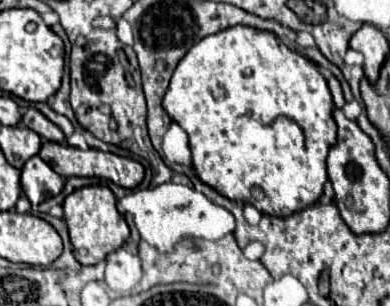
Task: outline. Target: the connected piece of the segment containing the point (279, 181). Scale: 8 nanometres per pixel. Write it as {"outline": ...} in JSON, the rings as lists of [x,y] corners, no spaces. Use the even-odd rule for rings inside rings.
{"outline":[[[235,26],[235,28],[223,30],[223,32],[205,36],[201,42],[197,42],[189,50],[189,54],[185,54],[185,58],[179,62],[177,70],[173,72],[169,90],[167,90],[165,98],[163,98],[163,108],[171,116],[171,120],[177,122],[189,134],[189,146],[191,146],[191,154],[193,154],[193,170],[197,172],[201,182],[213,186],[225,198],[235,200],[239,204],[251,204],[259,212],[269,214],[269,216],[287,218],[289,214],[295,214],[297,210],[305,210],[305,208],[317,204],[319,198],[323,196],[325,182],[329,180],[327,178],[327,164],[325,164],[325,160],[327,160],[329,150],[337,144],[337,124],[333,120],[333,98],[331,98],[331,92],[329,92],[329,86],[327,86],[327,80],[319,72],[319,68],[311,60],[307,60],[305,56],[293,52],[275,34],[249,30],[247,26]],[[291,112],[299,112],[299,116],[313,116],[313,132],[307,132],[301,124],[297,124],[293,118],[289,118]]]}

